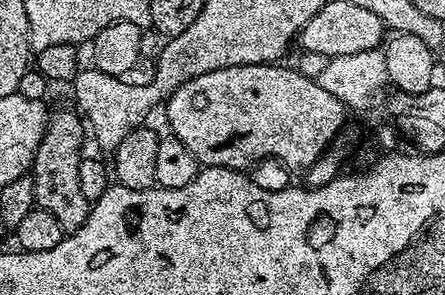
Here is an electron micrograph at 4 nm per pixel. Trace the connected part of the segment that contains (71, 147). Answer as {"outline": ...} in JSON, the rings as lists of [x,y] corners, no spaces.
{"outline":[[[53,111],[49,115],[44,137],[38,146],[30,169],[34,182],[36,207],[54,214],[54,218],[58,218],[58,224],[64,228],[65,233],[78,230],[86,222],[92,209],[92,204],[86,198],[86,194],[82,194],[82,182],[78,178],[78,166],[82,159],[80,151],[84,148],[86,124],[79,111],[71,111]]]}

